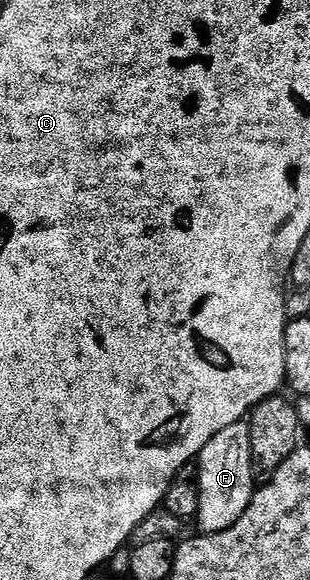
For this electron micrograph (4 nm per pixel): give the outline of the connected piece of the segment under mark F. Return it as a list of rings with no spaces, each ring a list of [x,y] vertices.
[[[248,422],[227,425],[223,433],[211,439],[202,449],[197,467],[199,481],[199,509],[195,520],[196,530],[202,535],[223,533],[223,529],[231,529],[247,513],[247,505],[251,505],[255,490],[255,468],[251,453],[251,433]]]

